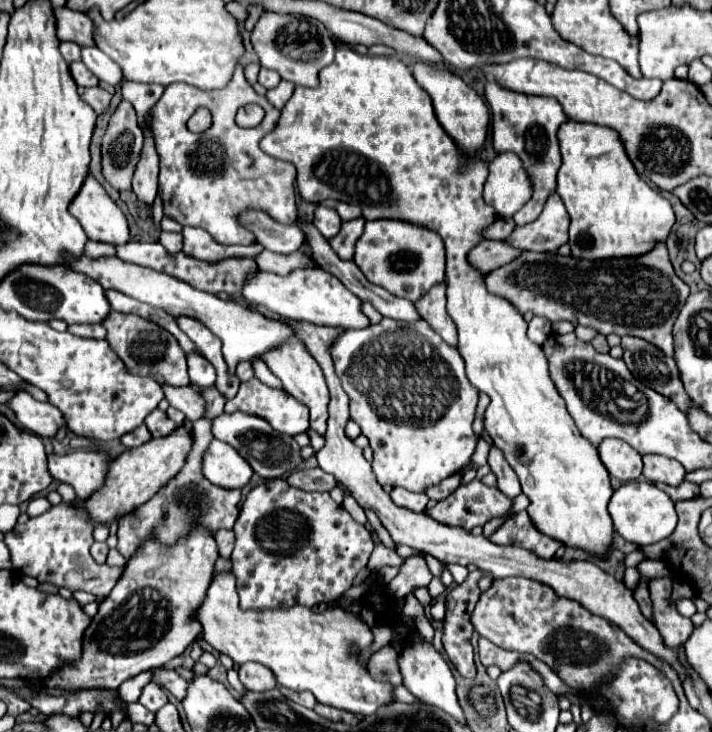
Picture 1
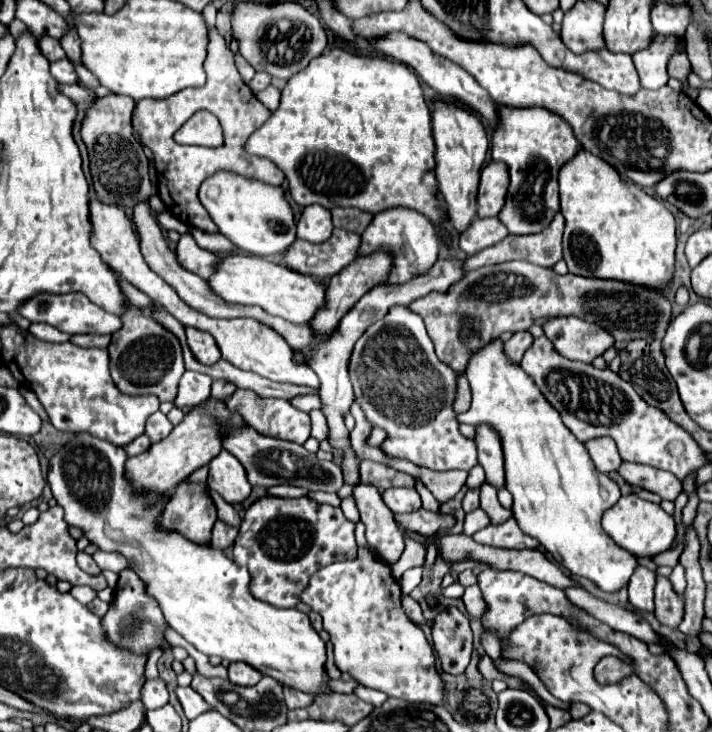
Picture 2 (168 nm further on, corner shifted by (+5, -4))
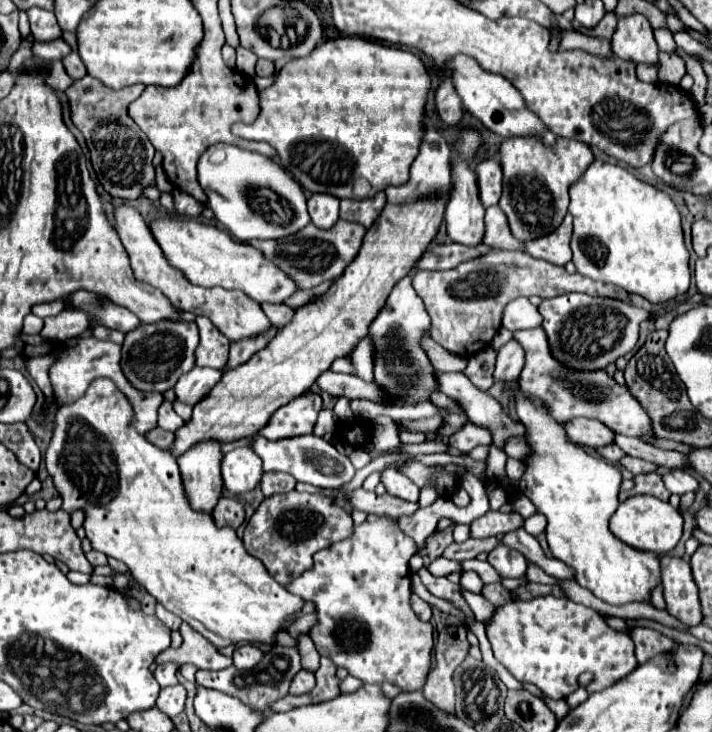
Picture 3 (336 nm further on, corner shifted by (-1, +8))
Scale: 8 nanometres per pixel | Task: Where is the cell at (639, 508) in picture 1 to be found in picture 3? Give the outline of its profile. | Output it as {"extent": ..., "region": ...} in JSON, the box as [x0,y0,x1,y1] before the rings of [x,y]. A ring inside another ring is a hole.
{"extent":[609,496,683,554],"region":[[[633,496],[631,500],[619,504],[617,512],[611,518],[609,530],[613,532],[615,538],[619,538],[621,542],[625,542],[635,550],[665,554],[677,546],[683,534],[683,518],[677,508],[673,508],[667,502],[661,502],[655,496]]]}

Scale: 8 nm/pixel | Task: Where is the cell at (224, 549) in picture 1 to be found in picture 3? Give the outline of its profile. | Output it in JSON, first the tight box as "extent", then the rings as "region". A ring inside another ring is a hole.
{"extent":[211,496,245,528],"region":[[[221,496],[217,506],[213,508],[211,512],[215,524],[219,526],[231,526],[231,528],[239,528],[245,520],[245,510],[241,506],[241,502],[237,502],[235,498],[229,498],[229,496]]]}

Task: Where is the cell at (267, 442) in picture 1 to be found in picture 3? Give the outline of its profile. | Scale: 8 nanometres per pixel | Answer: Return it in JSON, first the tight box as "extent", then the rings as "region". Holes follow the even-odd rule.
{"extent":[253,434,355,488],"region":[[[257,434],[257,436],[253,436],[253,450],[263,460],[265,472],[269,472],[269,470],[291,472],[291,476],[297,482],[305,482],[315,488],[339,488],[339,486],[349,484],[355,476],[355,468],[349,462],[349,458],[339,454],[333,444],[329,444],[323,438],[317,438],[313,434],[297,436],[295,440],[277,440],[277,442],[263,440],[263,436]]]}

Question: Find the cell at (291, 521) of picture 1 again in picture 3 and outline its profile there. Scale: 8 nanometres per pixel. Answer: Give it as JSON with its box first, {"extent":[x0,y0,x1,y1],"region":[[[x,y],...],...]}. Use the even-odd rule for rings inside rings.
{"extent":[243,490,353,584],"region":[[[293,490],[261,502],[245,528],[243,544],[251,556],[265,564],[271,578],[275,578],[279,584],[287,584],[291,576],[299,576],[299,572],[305,572],[311,566],[311,556],[319,552],[319,548],[327,548],[351,536],[351,532],[353,520],[341,506],[331,504],[331,500],[325,496],[299,494]]]}

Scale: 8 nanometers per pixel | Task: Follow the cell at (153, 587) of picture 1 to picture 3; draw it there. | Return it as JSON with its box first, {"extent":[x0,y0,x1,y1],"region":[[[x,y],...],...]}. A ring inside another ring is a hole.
{"extent":[177,440,223,512],"region":[[[217,440],[199,442],[177,458],[187,496],[195,510],[211,512],[217,504],[223,488],[221,460],[223,452]]]}

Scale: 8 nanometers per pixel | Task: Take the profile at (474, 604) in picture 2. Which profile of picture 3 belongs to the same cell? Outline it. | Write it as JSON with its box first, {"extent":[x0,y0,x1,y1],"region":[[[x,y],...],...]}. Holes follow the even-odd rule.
{"extent":[483,584,511,606],"region":[[[487,584],[487,586],[483,588],[483,596],[485,596],[491,604],[495,604],[495,606],[505,604],[505,602],[511,598],[511,594],[509,594],[501,584]]]}

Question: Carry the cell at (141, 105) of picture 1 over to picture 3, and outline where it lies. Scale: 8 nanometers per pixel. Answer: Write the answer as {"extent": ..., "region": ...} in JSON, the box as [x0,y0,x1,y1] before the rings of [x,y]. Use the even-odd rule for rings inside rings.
{"extent":[63,52,85,80],"region":[[[71,52],[69,56],[65,56],[65,58],[63,58],[63,66],[65,66],[65,72],[67,72],[73,80],[85,76],[85,68],[83,68],[83,62],[79,60],[77,52]]]}

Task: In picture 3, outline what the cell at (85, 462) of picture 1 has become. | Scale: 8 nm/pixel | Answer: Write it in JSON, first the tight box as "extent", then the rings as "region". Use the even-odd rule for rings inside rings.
{"extent":[45,378,303,648],"region":[[[97,378],[79,400],[57,408],[45,462],[63,500],[61,508],[69,514],[83,510],[83,528],[87,530],[93,550],[125,562],[131,576],[143,584],[157,602],[191,624],[191,628],[217,648],[243,642],[273,644],[273,632],[281,630],[285,620],[303,608],[303,600],[277,584],[263,562],[247,554],[233,528],[219,528],[211,514],[191,508],[175,456],[153,446],[143,434],[135,432],[131,424],[133,406],[109,378]]]}

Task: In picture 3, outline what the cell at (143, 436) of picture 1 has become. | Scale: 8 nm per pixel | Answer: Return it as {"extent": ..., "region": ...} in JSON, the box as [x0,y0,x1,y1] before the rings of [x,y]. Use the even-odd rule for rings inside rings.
{"extent":[145,428,175,450],"region":[[[153,428],[149,434],[145,434],[149,440],[153,440],[153,444],[157,448],[163,448],[163,450],[169,450],[173,440],[175,440],[175,434],[173,432],[167,432],[167,430],[161,430],[161,428]]]}

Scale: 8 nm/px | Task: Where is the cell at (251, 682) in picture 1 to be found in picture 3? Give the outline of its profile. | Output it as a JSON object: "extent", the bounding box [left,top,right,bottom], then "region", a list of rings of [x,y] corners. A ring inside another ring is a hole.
{"extent":[233,644,263,668],"region":[[[243,644],[233,652],[233,666],[237,666],[237,668],[253,668],[255,664],[259,664],[261,658],[263,658],[263,652],[259,648]]]}

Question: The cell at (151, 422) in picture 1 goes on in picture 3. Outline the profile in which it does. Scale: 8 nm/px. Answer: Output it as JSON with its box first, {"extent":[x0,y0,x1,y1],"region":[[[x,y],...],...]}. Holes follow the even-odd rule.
{"extent":[159,400,183,432],"region":[[[165,400],[165,402],[161,404],[161,408],[159,408],[159,428],[175,432],[175,430],[181,428],[181,426],[183,426],[183,418],[177,416],[175,410],[173,410],[173,406],[171,406],[171,402]]]}

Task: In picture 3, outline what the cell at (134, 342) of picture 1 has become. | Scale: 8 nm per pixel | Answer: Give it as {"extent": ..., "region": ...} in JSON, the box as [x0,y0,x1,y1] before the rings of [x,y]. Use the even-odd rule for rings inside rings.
{"extent":[121,320,199,392],"region":[[[163,320],[163,324],[141,324],[135,332],[127,332],[125,336],[121,368],[135,388],[165,392],[177,384],[179,376],[193,370],[197,346],[199,330],[195,322],[179,320],[179,324],[171,324]]]}

